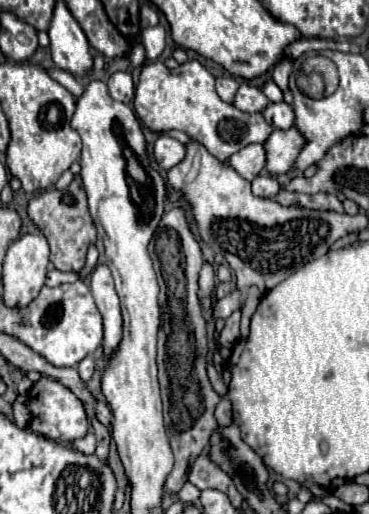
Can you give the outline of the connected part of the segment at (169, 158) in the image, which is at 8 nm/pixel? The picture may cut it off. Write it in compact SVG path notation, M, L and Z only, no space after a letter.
M159 135L153 145L153 155L161 169L171 169L185 157L185 145L169 135Z

